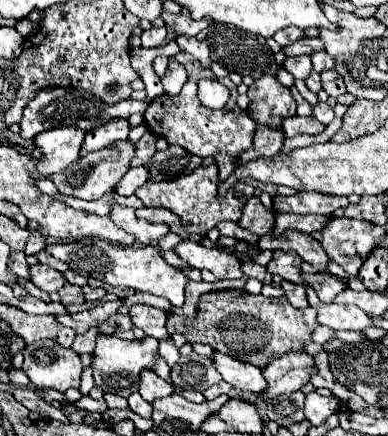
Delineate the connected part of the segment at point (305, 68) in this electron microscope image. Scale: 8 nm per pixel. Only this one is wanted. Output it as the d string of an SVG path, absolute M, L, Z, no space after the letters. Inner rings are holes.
M298 55L298 57L288 57L284 61L284 69L294 75L294 79L306 79L312 73L312 63L310 55Z

